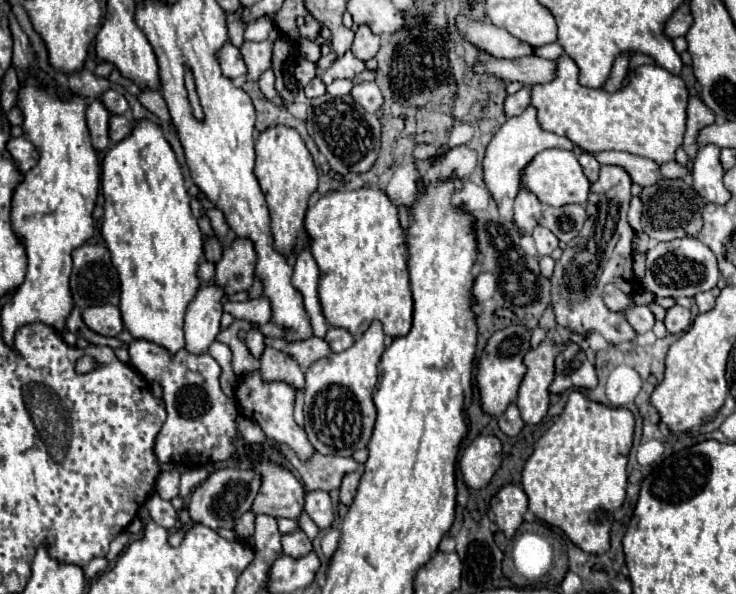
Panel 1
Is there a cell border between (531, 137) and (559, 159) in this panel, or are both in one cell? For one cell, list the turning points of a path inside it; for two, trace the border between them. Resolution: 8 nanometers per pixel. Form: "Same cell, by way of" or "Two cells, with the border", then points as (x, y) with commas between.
Two cells, with the border (523, 187), (521, 179), (525, 165), (528, 165), (529, 161), (534, 160), (540, 152), (550, 148), (574, 150)

